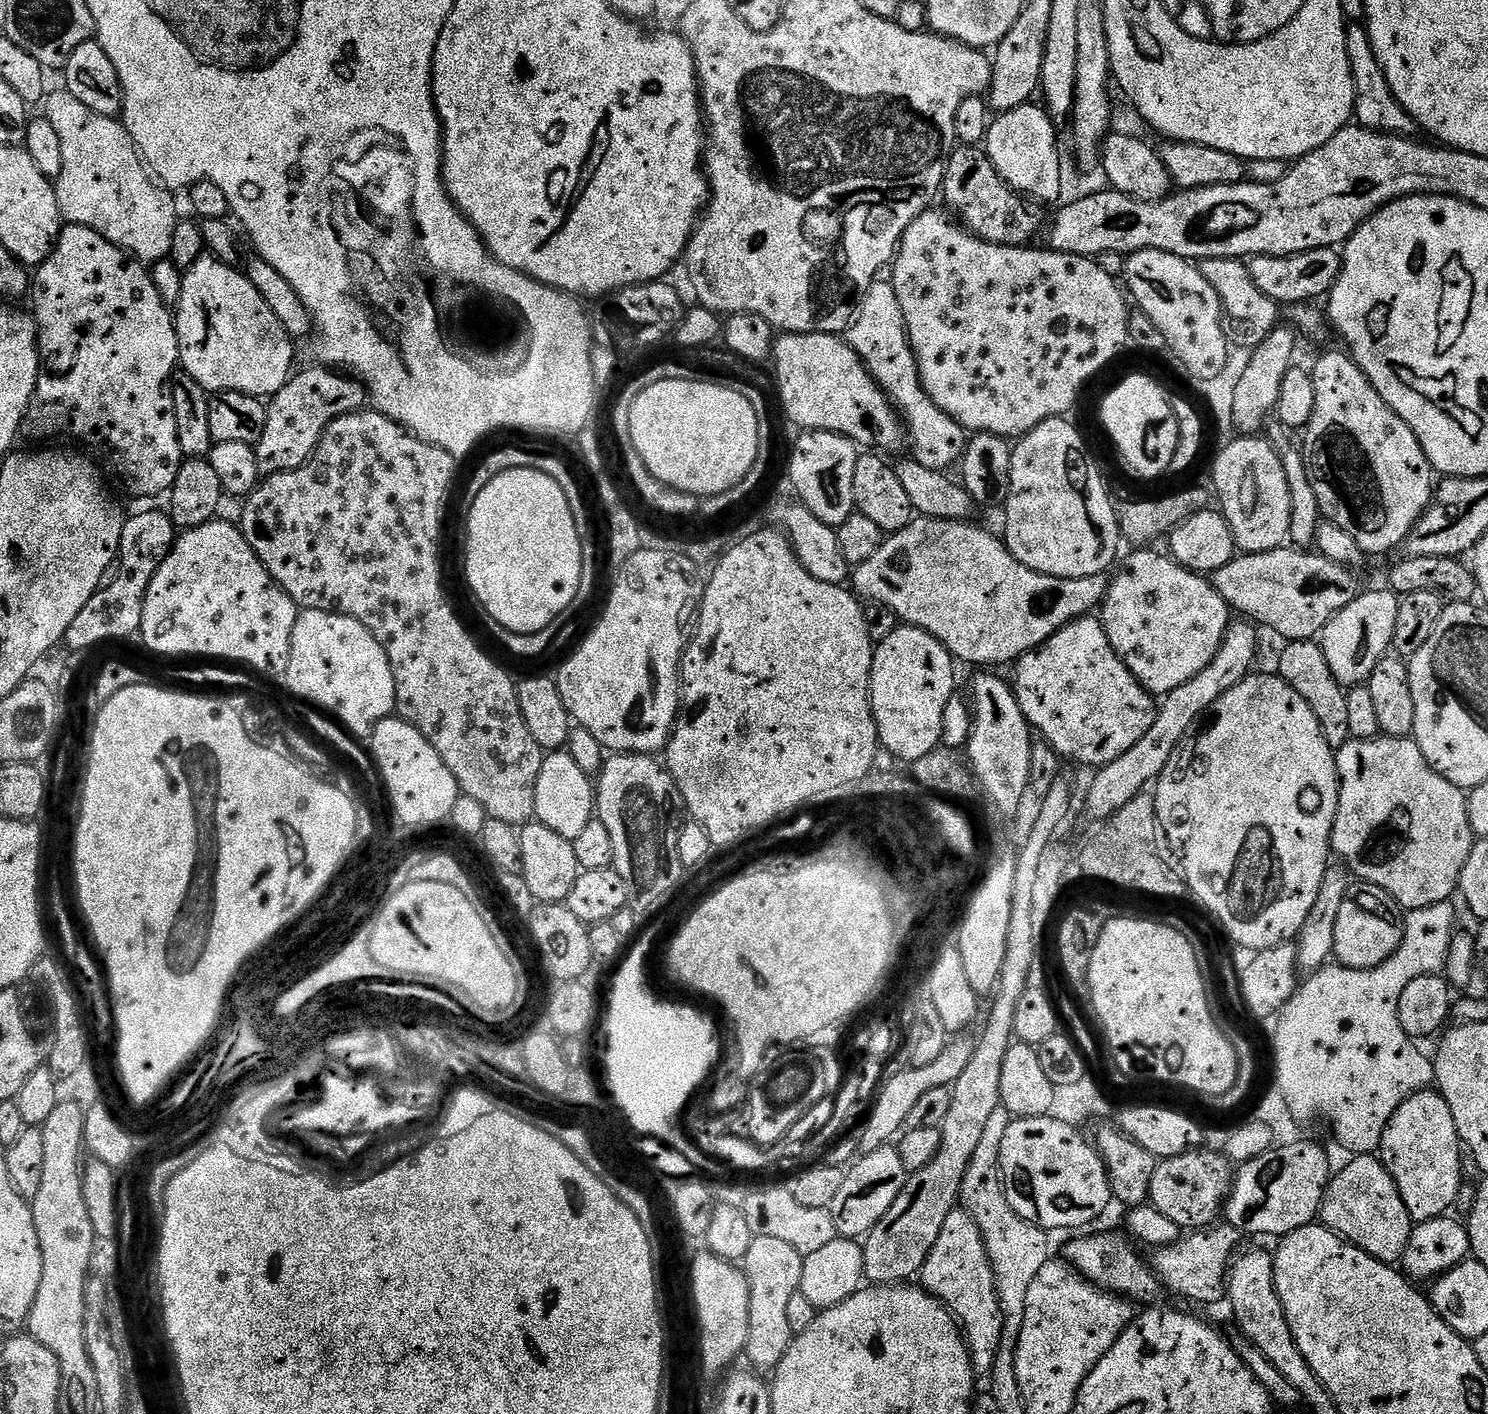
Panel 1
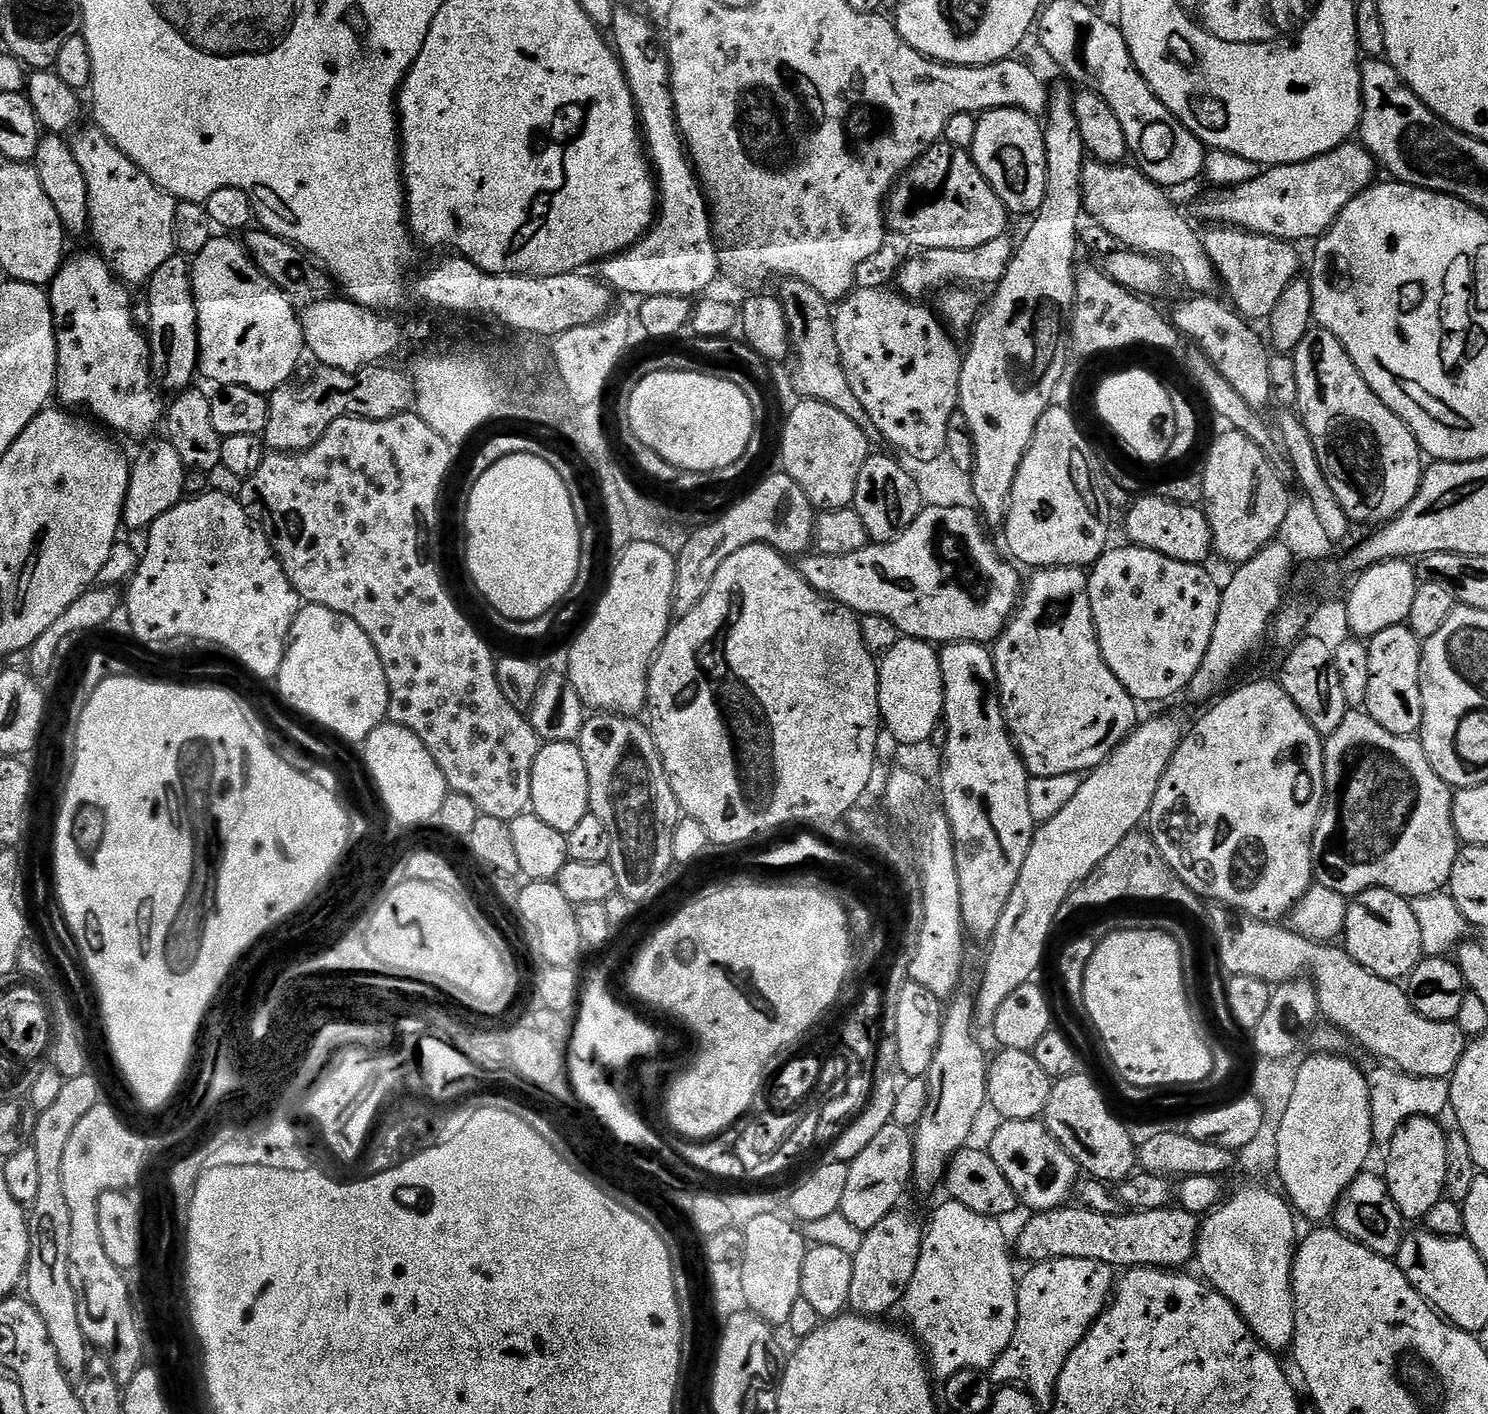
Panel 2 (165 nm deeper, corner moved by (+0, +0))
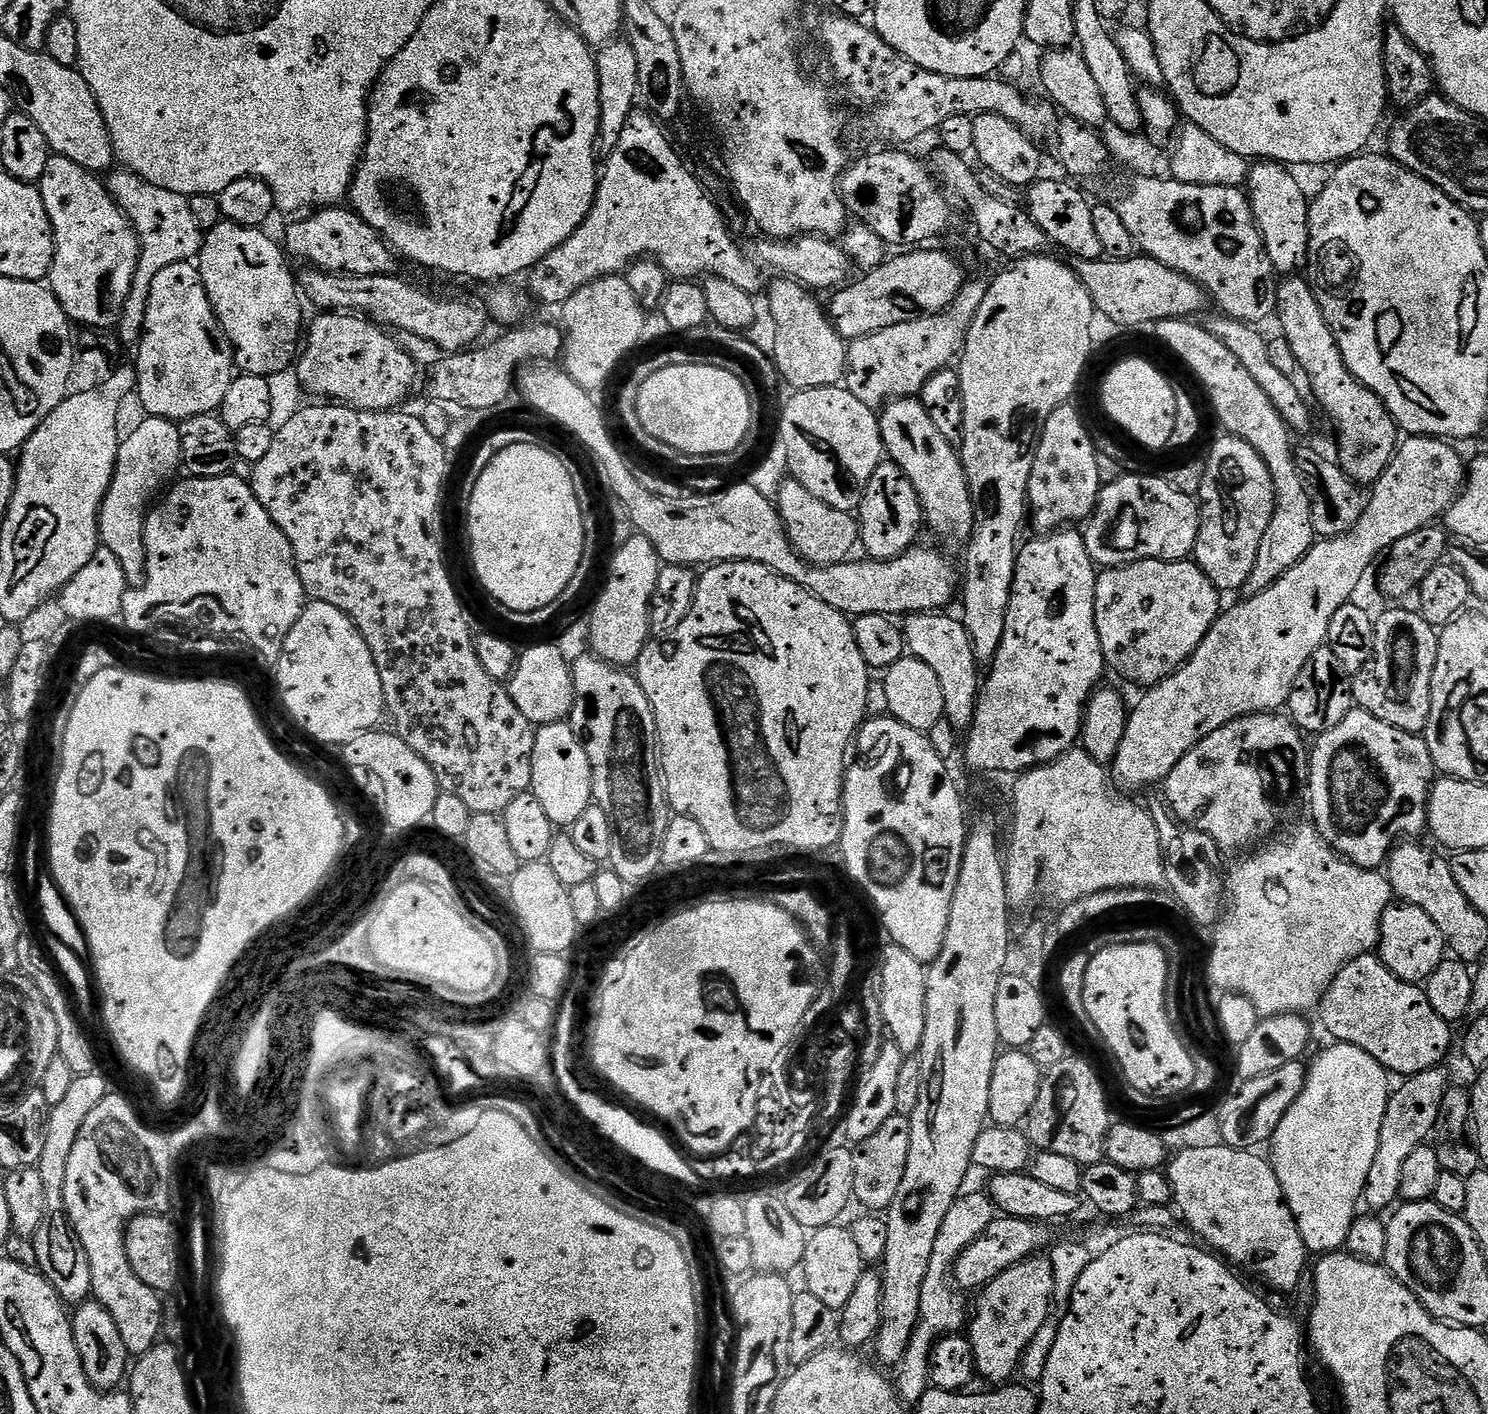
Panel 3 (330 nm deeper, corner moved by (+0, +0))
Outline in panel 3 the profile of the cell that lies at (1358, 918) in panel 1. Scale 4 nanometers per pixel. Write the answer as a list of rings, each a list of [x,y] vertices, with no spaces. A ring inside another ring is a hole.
[[[1396,902],[1384,911],[1380,919],[1378,955],[1398,979],[1408,984],[1420,984],[1446,958],[1446,945],[1438,926],[1434,926],[1426,910],[1418,910],[1418,906],[1413,904]]]

